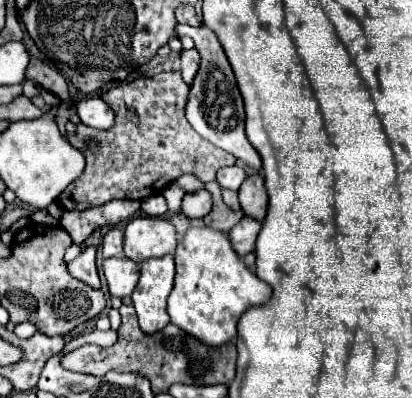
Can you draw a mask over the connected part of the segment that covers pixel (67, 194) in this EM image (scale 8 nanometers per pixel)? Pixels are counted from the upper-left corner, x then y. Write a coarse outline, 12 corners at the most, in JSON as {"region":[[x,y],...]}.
{"region":[[168,71],[112,87],[106,131],[68,141],[86,169],[64,209],[162,193],[202,183],[236,157],[184,119],[188,89]]}

